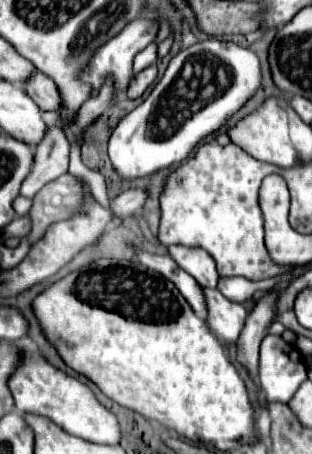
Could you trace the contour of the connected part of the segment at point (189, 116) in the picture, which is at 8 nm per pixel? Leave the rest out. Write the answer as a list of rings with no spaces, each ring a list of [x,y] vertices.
[[[207,39],[179,51],[149,97],[127,113],[109,139],[109,159],[121,179],[141,179],[189,157],[207,137],[219,131],[261,87],[259,57],[241,45]]]

